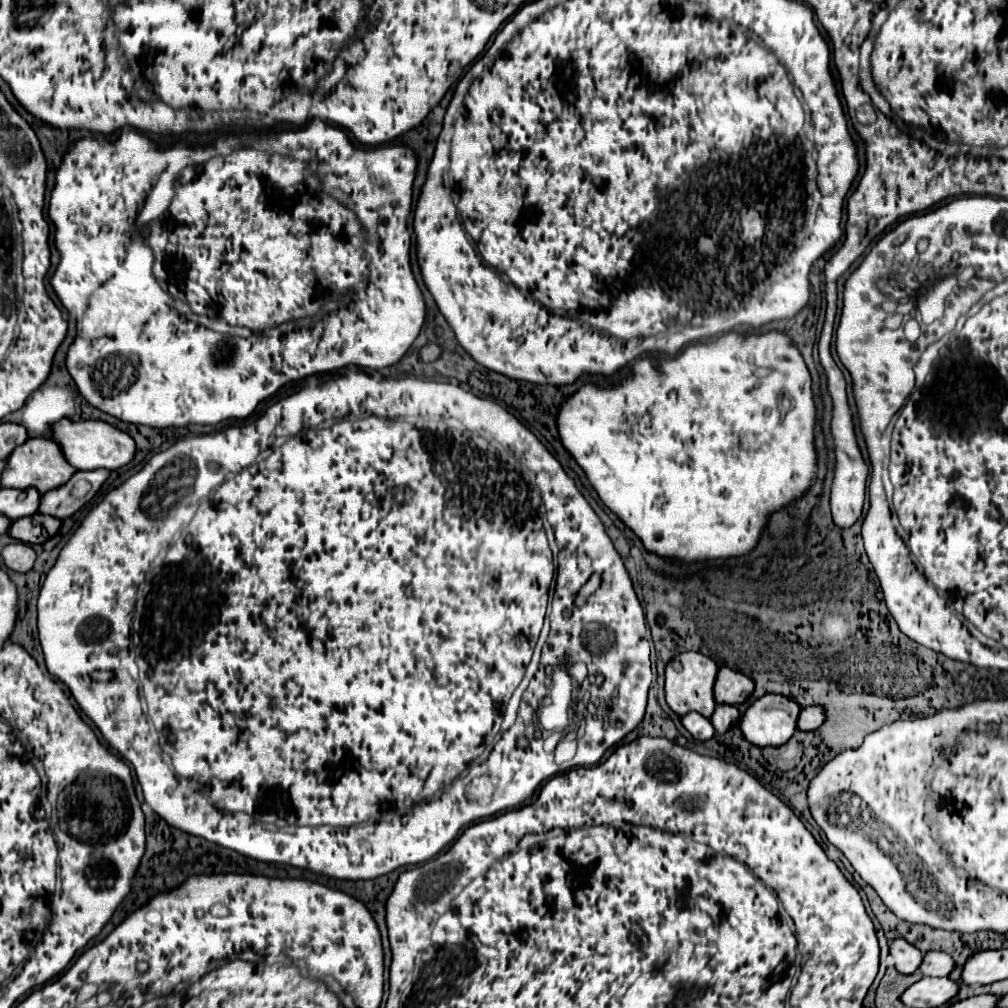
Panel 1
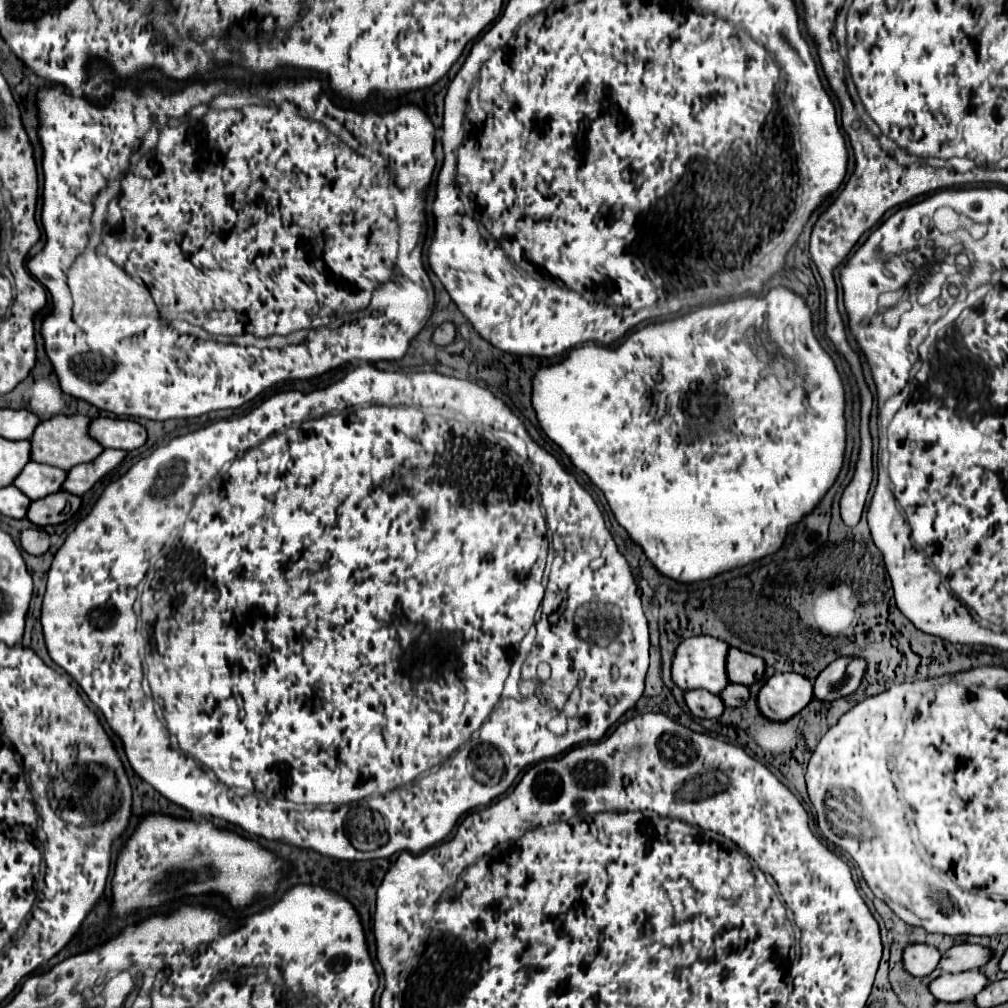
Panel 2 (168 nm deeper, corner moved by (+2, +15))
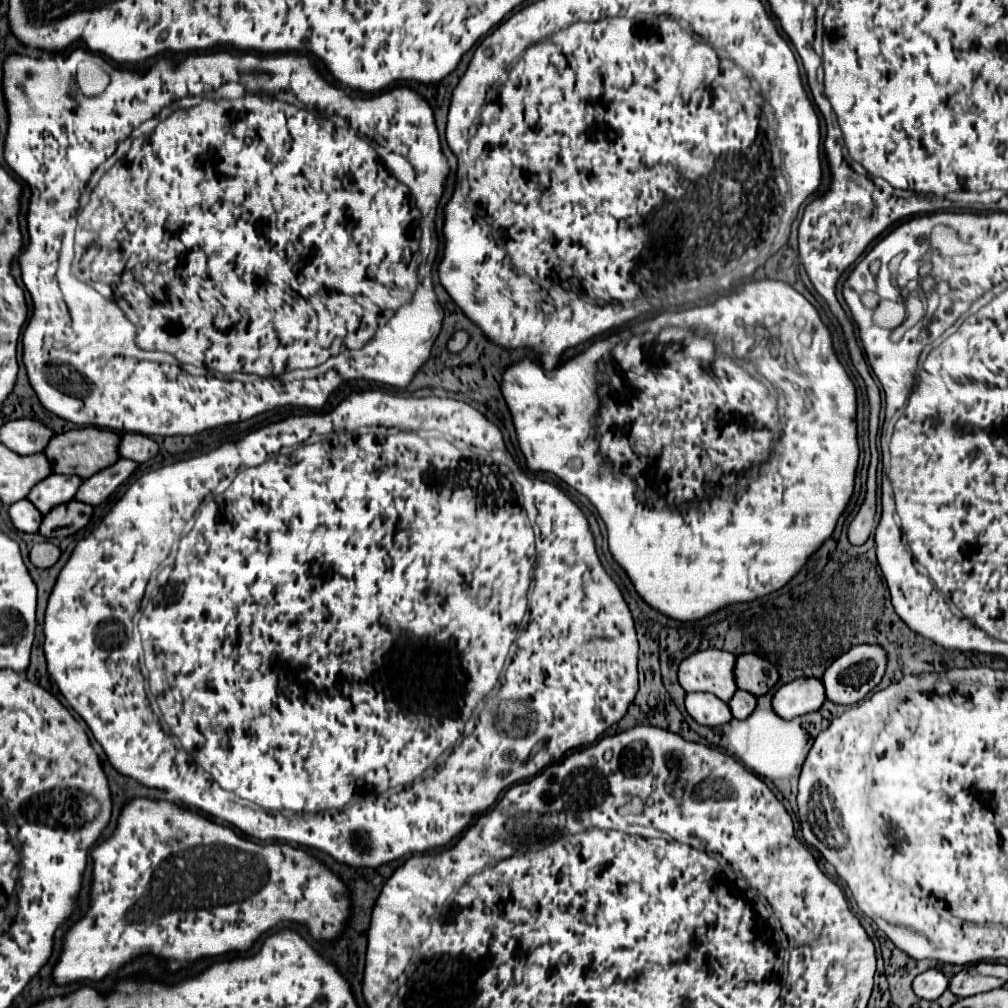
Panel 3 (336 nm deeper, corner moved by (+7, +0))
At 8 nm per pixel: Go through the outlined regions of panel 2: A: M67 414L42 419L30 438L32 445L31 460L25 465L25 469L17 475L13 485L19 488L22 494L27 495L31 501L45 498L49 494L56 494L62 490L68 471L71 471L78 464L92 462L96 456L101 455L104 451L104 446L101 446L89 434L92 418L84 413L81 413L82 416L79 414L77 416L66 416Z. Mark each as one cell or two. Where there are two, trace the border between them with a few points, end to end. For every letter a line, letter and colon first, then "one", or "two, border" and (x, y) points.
A: two, border (31, 460), (55, 465), (67, 471)

